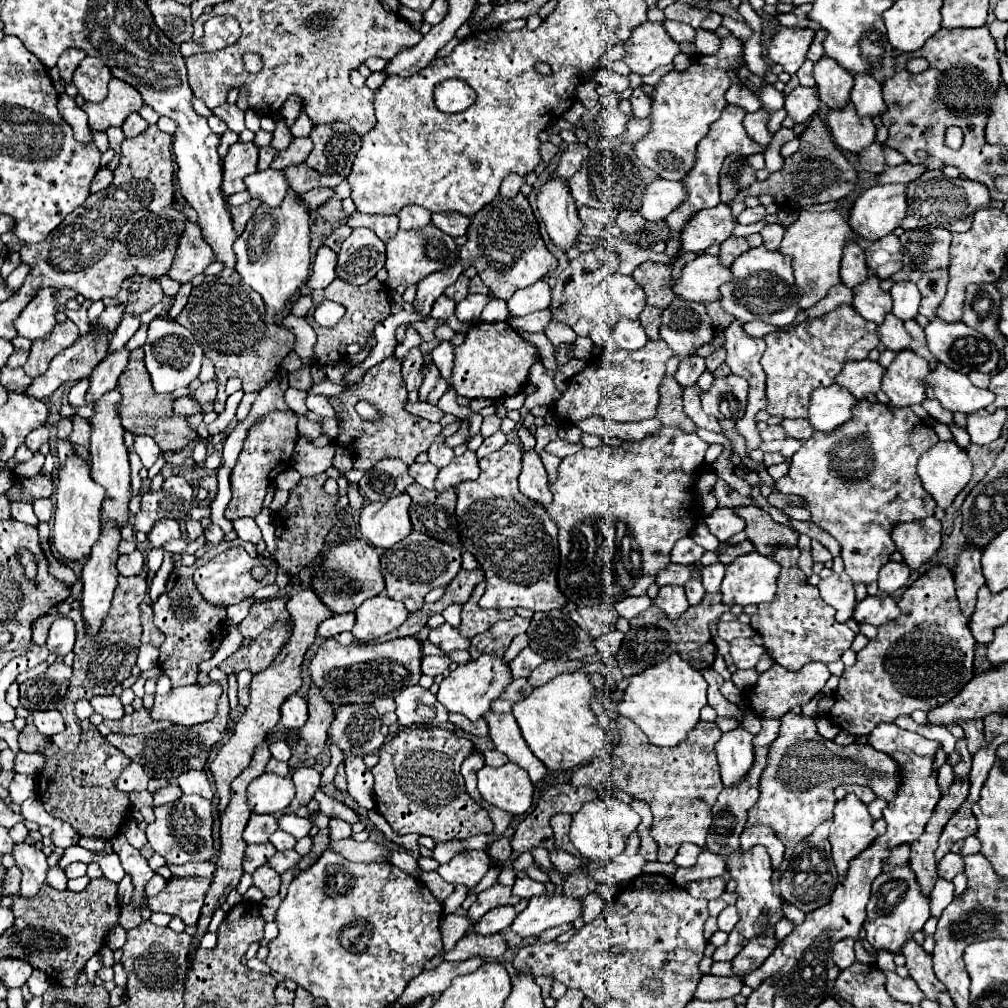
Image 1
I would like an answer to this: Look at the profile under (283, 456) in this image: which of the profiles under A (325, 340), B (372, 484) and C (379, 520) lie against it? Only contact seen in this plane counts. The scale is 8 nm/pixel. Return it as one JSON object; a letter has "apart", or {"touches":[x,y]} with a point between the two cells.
{"A":"apart","B":"apart","C":"apart"}

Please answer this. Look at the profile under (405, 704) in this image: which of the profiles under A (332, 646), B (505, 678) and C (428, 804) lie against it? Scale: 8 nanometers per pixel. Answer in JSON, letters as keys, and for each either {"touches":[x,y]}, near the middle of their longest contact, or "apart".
{"A":{"touches":[405,688]},"B":{"touches":[442,703]},"C":{"touches":[412,724]}}

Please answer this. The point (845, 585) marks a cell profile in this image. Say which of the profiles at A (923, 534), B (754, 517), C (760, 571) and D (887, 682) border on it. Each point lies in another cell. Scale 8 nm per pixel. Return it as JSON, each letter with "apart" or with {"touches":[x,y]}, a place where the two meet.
{"A":"apart","B":"apart","C":"apart","D":"apart"}

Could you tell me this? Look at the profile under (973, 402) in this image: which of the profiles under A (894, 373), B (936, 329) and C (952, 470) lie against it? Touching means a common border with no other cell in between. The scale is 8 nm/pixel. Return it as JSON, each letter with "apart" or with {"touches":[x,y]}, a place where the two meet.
{"A":{"touches":[927,383]},"B":{"touches":[953,369]},"C":"apart"}

